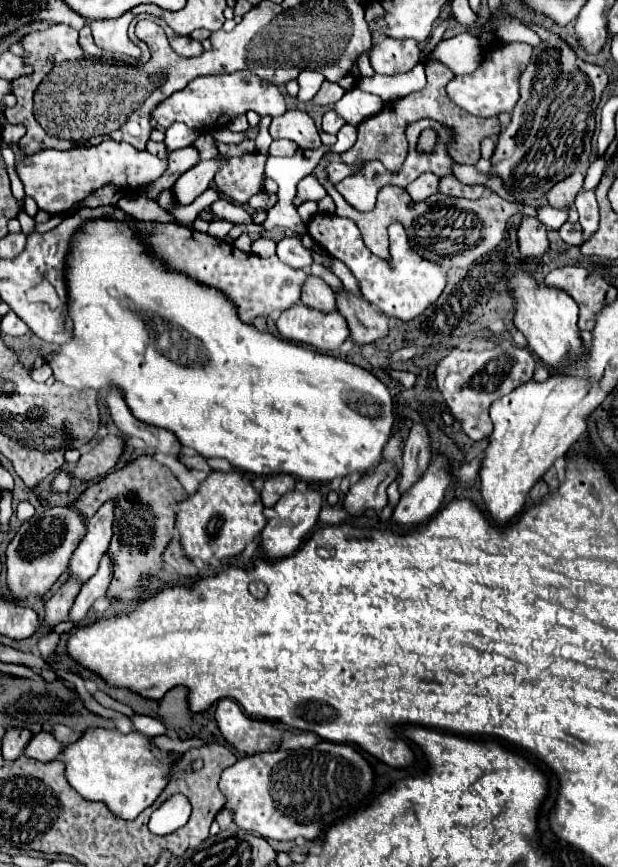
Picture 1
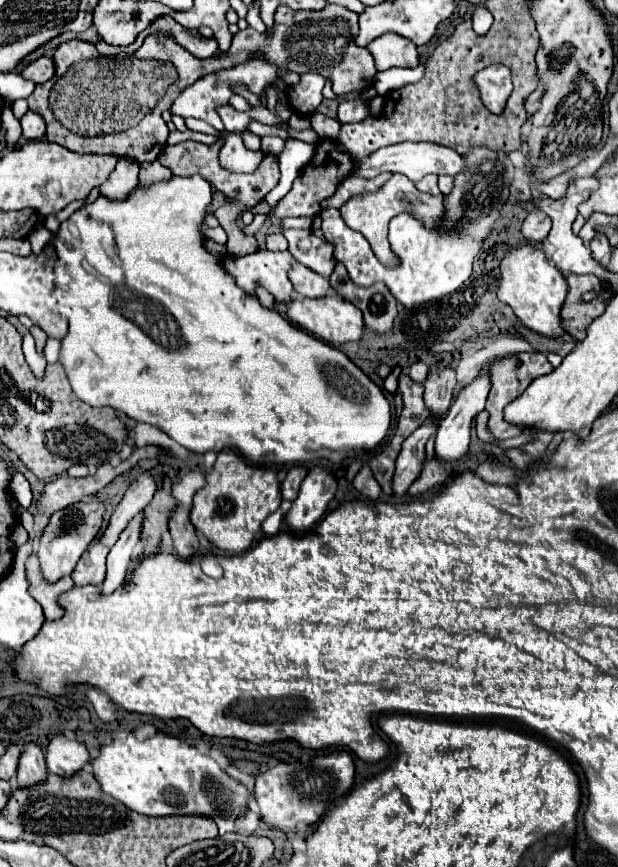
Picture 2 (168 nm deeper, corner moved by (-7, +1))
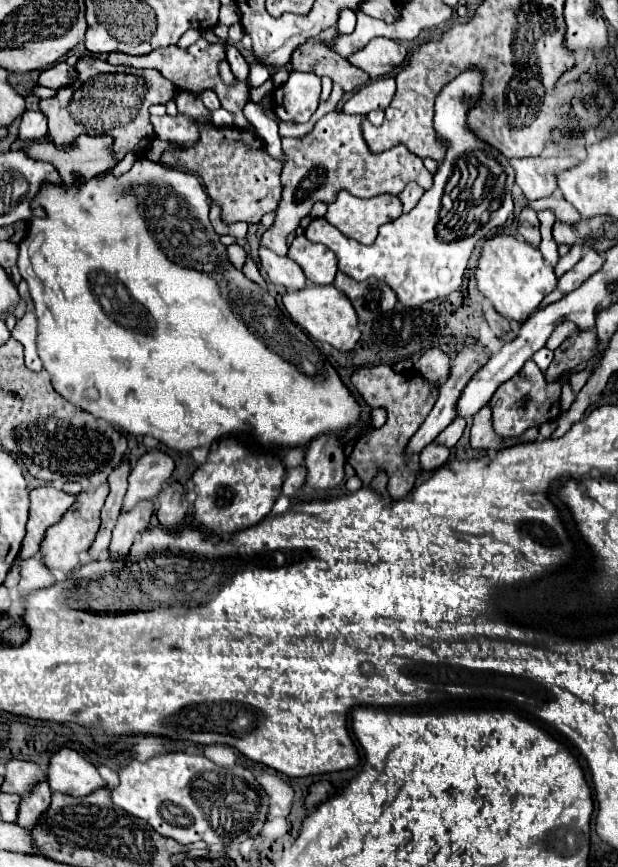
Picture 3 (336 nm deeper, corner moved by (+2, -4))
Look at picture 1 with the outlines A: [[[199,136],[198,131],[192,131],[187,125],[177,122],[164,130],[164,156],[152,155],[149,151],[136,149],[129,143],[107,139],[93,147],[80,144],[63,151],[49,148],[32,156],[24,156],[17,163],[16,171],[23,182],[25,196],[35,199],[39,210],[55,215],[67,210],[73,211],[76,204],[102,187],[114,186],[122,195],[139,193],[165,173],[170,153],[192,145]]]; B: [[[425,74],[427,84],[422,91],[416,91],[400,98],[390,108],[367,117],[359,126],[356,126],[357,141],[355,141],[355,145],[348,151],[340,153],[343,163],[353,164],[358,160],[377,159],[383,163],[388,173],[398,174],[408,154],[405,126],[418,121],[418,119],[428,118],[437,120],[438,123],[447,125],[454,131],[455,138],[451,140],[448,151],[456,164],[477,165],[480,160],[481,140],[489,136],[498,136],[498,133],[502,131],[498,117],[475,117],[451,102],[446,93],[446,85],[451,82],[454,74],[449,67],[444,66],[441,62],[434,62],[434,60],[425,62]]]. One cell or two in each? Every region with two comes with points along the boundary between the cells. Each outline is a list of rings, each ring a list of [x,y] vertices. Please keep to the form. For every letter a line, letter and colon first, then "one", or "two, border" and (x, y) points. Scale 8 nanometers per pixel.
A: one
B: one

